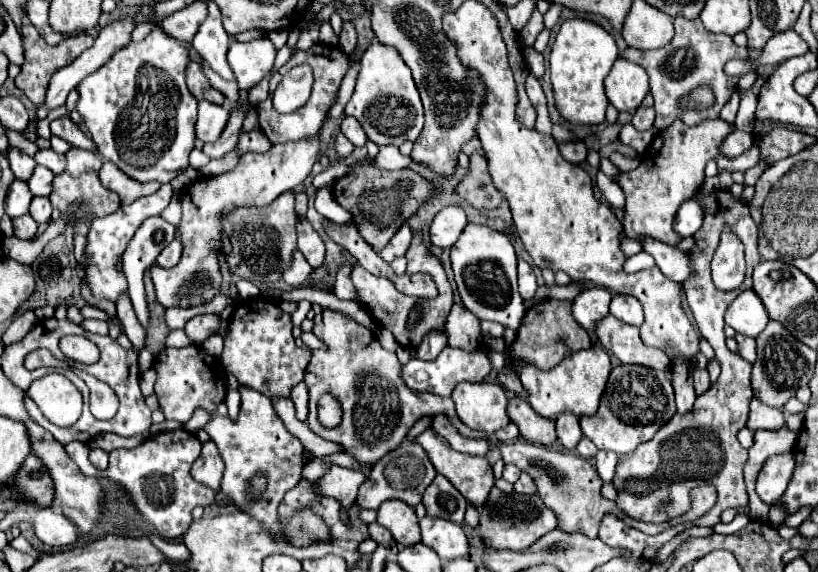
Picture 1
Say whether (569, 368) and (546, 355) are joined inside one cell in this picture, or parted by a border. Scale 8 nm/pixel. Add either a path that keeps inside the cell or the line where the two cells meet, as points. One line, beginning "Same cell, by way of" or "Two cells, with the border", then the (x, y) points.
Two cells, with the border (521, 366), (526, 364), (527, 366), (537, 367), (542, 371), (549, 371), (557, 367), (560, 361), (567, 359), (574, 353), (589, 349)

